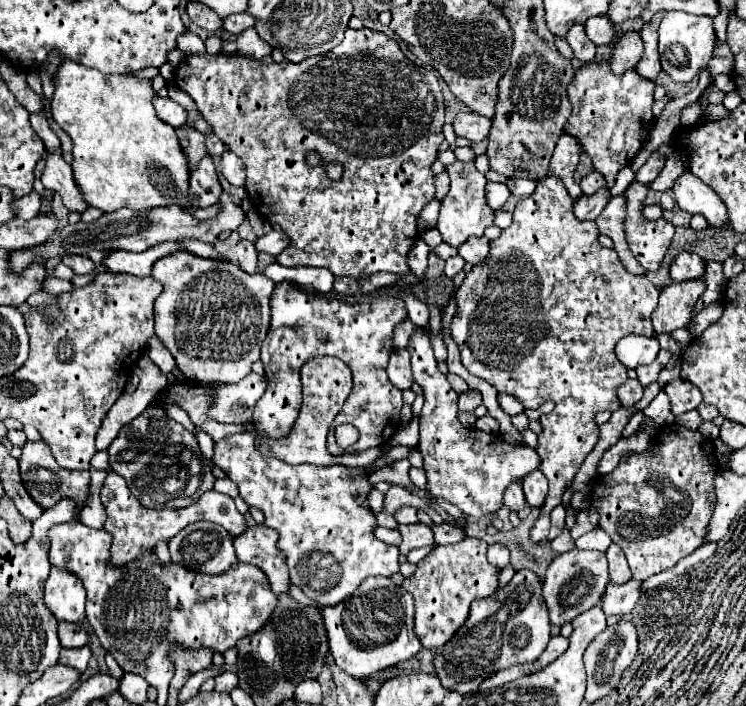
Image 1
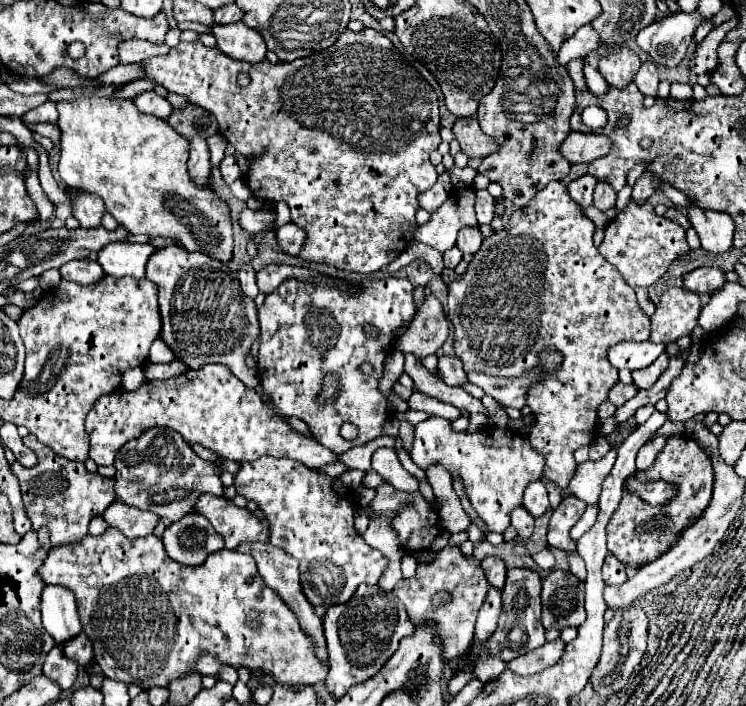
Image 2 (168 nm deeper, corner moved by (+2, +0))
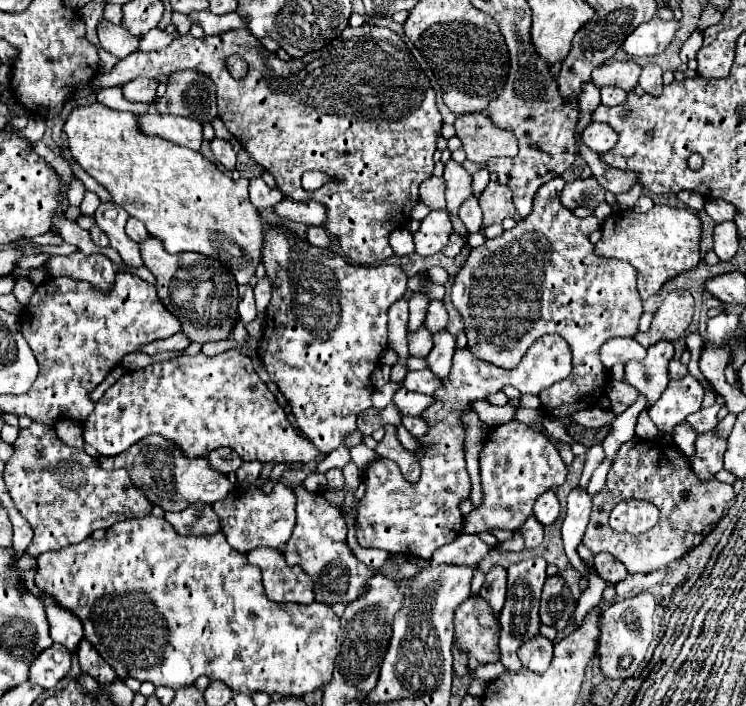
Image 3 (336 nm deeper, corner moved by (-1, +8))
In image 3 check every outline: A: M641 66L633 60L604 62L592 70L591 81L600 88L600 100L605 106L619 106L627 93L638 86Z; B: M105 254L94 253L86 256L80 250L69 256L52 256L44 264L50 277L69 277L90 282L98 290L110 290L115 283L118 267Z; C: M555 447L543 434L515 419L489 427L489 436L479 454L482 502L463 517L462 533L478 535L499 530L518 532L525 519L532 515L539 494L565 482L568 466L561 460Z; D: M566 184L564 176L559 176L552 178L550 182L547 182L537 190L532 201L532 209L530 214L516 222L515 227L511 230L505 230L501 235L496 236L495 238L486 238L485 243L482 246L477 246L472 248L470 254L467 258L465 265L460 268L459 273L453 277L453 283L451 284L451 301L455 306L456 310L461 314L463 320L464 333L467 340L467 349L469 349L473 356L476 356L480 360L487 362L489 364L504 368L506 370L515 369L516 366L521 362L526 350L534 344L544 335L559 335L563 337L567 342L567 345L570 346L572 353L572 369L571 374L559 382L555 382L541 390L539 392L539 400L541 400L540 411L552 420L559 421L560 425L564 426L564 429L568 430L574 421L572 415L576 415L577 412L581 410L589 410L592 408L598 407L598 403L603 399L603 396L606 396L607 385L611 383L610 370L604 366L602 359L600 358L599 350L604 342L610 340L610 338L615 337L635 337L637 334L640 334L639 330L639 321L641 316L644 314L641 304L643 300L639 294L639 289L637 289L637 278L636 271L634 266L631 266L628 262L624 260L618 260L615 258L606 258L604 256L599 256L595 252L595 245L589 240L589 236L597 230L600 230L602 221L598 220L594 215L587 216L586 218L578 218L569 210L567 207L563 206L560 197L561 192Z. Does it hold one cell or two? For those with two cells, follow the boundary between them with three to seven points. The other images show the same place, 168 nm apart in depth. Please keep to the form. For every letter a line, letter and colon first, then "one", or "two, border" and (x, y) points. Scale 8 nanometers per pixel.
A: two, border (600, 89), (605, 85), (615, 85), (627, 92)
B: one
C: one
D: one

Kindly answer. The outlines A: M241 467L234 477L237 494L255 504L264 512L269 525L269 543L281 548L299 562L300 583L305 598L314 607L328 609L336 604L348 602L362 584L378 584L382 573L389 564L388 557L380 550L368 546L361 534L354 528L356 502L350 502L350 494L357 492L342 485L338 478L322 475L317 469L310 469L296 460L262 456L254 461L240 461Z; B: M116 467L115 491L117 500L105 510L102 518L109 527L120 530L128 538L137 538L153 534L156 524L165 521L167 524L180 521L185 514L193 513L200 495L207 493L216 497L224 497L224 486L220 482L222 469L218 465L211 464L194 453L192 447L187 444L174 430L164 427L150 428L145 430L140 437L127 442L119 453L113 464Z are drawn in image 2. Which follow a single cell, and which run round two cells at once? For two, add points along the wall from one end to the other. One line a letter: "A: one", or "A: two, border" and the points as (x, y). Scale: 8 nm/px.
A: one
B: two, border (117, 500), (142, 510), (152, 511), (161, 520)

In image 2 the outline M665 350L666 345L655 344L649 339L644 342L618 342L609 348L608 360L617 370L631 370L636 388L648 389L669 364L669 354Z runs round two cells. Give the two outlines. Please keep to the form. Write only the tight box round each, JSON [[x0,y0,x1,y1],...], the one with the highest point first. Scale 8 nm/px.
[[608,341,666,370],[631,351,669,389]]

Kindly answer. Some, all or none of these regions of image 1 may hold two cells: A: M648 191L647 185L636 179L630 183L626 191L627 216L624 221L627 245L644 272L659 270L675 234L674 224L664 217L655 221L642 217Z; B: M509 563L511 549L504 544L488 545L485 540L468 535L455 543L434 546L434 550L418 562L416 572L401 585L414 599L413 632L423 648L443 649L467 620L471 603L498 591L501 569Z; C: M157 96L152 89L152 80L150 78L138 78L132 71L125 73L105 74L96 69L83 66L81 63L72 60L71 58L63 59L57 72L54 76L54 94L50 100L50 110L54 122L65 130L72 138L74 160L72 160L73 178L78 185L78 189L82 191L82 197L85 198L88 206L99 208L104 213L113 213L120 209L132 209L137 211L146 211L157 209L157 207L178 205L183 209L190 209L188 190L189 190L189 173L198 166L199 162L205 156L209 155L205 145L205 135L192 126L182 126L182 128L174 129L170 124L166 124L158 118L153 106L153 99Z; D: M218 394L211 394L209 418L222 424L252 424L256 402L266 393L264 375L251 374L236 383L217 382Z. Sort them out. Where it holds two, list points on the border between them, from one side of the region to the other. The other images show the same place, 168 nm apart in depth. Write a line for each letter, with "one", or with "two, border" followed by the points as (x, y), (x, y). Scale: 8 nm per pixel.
A: one
B: two, border (489, 545), (486, 549), (486, 559), (500, 569)
C: two, border (176, 129), (176, 138), (187, 159), (187, 166), (190, 171)
D: one

